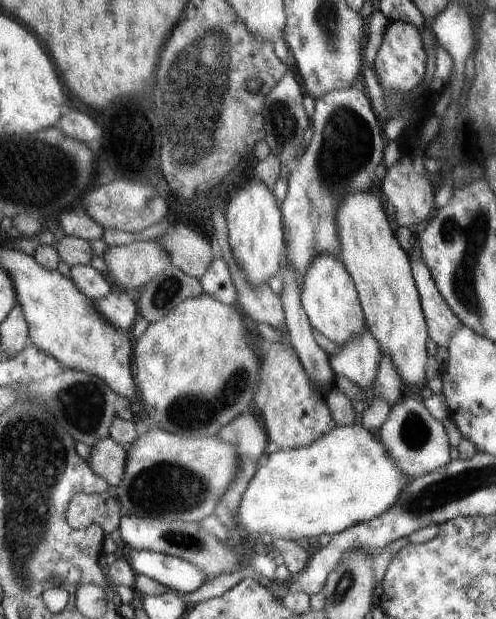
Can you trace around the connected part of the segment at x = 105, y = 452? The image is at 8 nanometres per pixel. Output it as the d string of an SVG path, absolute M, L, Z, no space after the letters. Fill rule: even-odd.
M111 436L104 437L91 447L88 463L112 490L121 483L126 464L126 451Z

